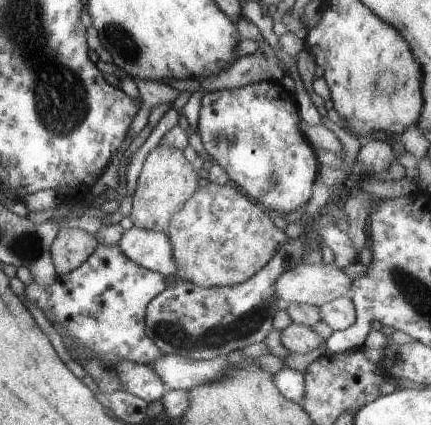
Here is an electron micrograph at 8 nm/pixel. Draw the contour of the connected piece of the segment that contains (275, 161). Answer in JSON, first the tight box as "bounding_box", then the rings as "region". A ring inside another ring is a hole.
{"bounding_box":[197,81,319,212],"region":[[[261,81],[236,89],[219,89],[218,91],[209,91],[202,98],[200,105],[200,113],[198,117],[197,133],[201,136],[203,148],[209,154],[211,162],[219,164],[229,175],[232,184],[235,184],[247,197],[262,208],[271,208],[273,210],[283,209],[285,212],[295,212],[301,206],[305,206],[309,202],[313,194],[313,184],[317,180],[319,162],[316,158],[314,148],[310,142],[301,134],[298,122],[301,120],[297,103],[295,102],[294,93],[288,91],[281,82],[278,81]]]}

